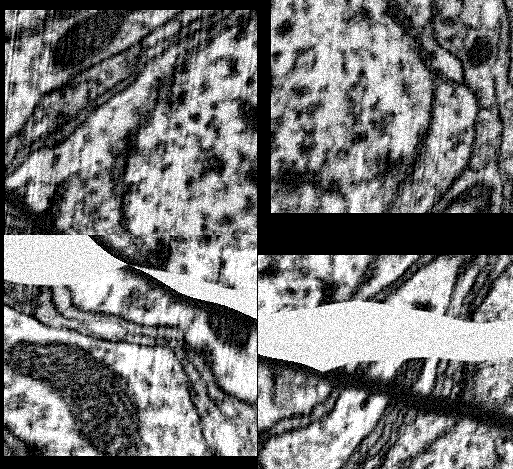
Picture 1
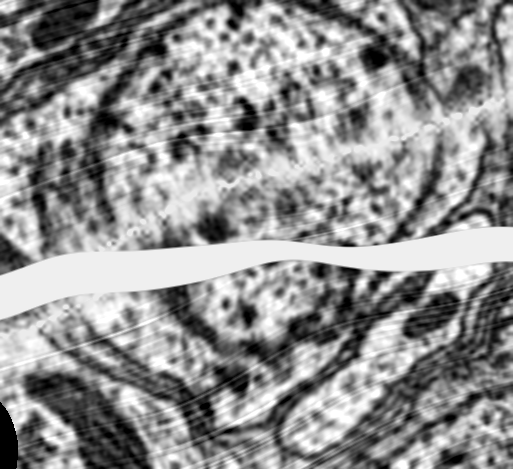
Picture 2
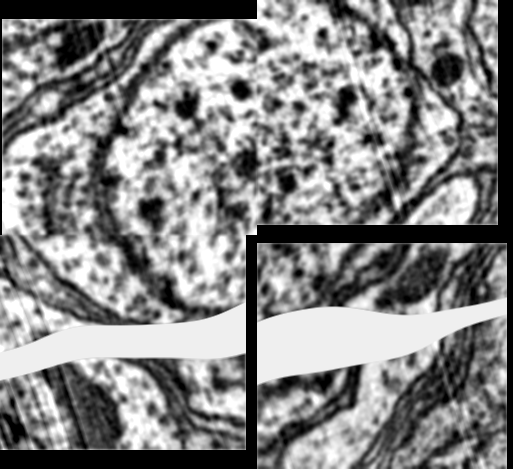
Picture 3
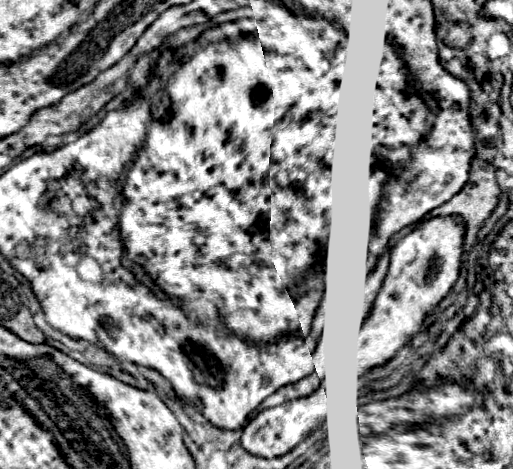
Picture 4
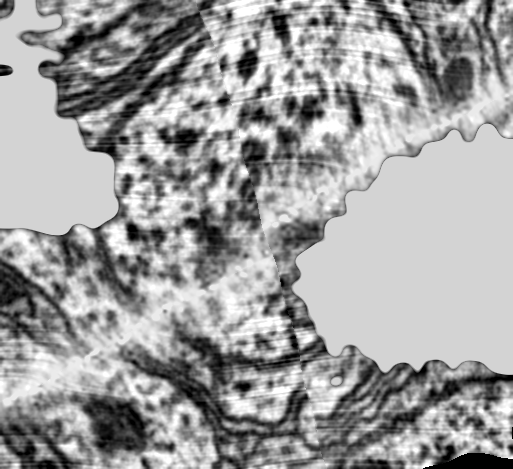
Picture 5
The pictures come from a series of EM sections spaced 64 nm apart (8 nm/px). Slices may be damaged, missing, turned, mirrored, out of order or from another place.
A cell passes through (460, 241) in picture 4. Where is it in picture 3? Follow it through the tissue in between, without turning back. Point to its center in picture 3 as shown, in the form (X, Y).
(321, 459)

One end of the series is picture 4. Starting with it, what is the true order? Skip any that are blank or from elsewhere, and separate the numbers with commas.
4, 1, 2, 3, 5

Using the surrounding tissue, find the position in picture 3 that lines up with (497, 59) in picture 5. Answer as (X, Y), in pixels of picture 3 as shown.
(484, 52)

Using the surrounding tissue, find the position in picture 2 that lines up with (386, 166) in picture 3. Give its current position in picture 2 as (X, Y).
(418, 194)

